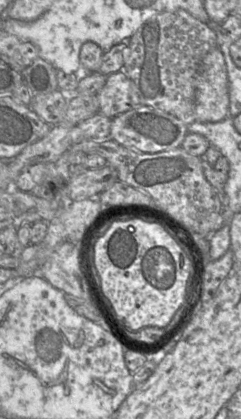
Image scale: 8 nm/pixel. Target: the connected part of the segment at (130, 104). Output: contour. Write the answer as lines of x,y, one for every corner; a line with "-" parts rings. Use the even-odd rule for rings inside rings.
122,70
107,76
103,88
97,93
97,98
98,112
111,119
141,106
133,82

